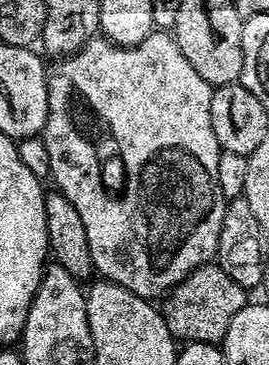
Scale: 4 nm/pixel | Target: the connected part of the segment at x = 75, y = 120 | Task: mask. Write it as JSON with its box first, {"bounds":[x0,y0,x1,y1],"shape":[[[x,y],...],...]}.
{"bounds":[42,32,226,300],"shape":[[[154,32],[150,36],[146,36],[146,40],[142,40],[142,44],[137,46],[115,46],[113,42],[109,42],[103,36],[97,36],[90,39],[78,53],[72,54],[69,58],[62,58],[51,63],[48,75],[48,119],[42,131],[42,137],[46,144],[46,152],[50,152],[50,178],[56,181],[55,189],[59,193],[66,196],[66,200],[70,200],[70,204],[74,204],[74,212],[78,212],[78,217],[82,219],[82,224],[86,227],[86,244],[90,244],[90,256],[92,257],[92,269],[101,279],[118,284],[122,288],[126,288],[130,292],[134,292],[139,298],[147,298],[149,300],[159,299],[161,296],[167,295],[169,291],[180,285],[184,281],[184,277],[193,272],[200,266],[209,265],[216,258],[216,249],[218,248],[218,236],[222,232],[222,220],[224,219],[224,207],[226,200],[222,196],[222,192],[218,188],[218,160],[222,153],[218,140],[214,136],[214,128],[210,120],[210,100],[212,99],[212,87],[209,82],[202,80],[202,76],[198,76],[198,72],[194,72],[194,68],[190,68],[190,60],[186,60],[186,56],[182,56],[182,52],[178,48],[175,38],[168,32]]]}

